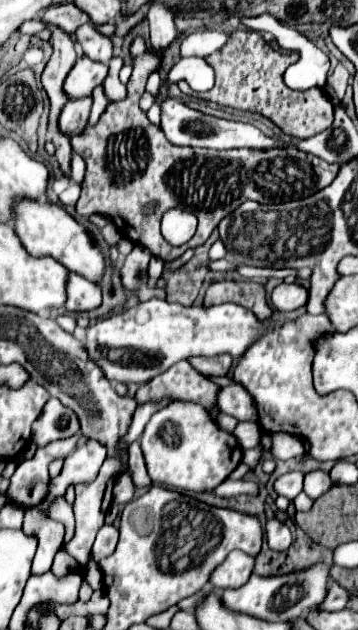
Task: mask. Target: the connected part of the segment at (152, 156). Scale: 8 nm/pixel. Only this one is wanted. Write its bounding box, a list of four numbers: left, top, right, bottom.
[72,39,340,261]

